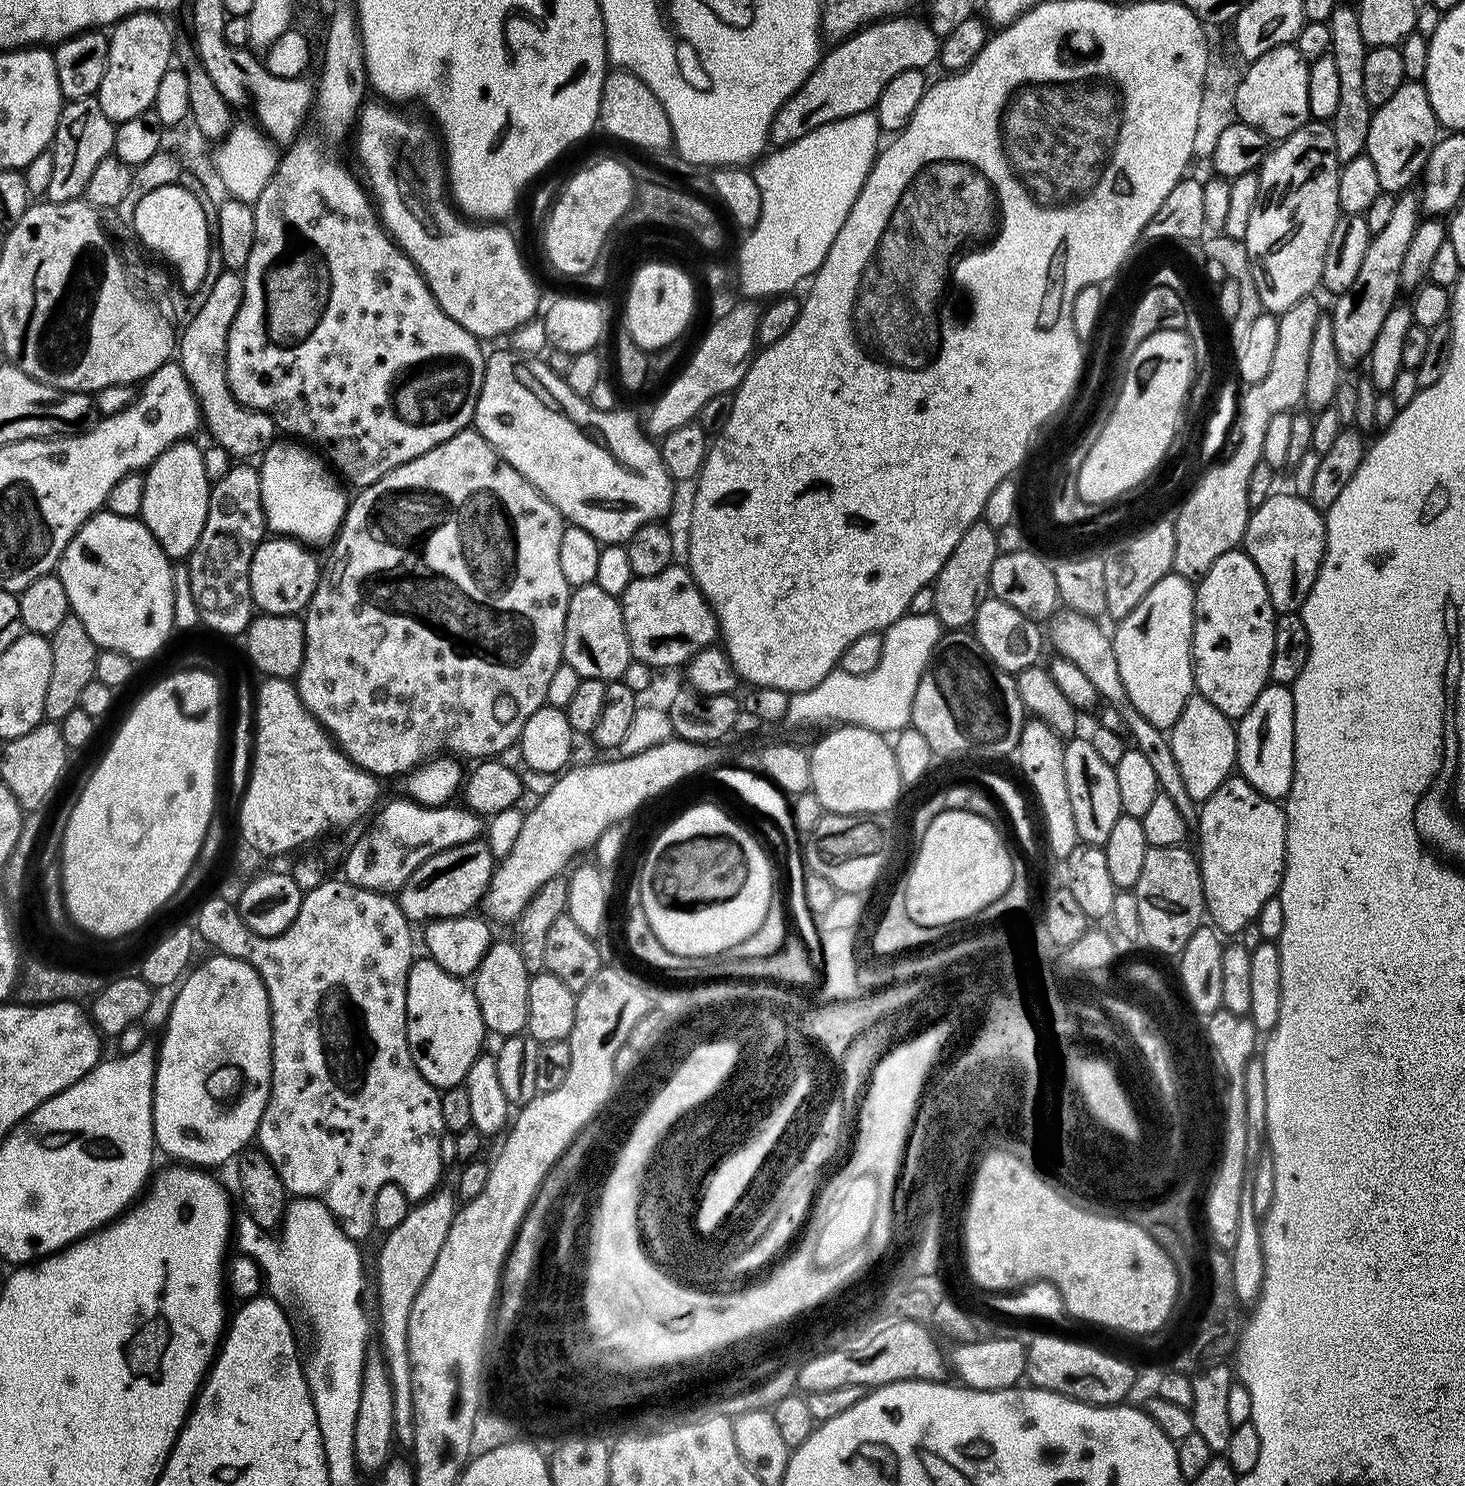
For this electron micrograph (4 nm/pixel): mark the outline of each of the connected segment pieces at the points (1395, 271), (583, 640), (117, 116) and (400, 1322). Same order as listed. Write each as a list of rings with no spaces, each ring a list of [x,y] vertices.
[[[1400,194],[1396,196],[1396,205],[1382,230],[1373,232],[1372,240],[1366,246],[1366,254],[1362,254],[1362,266],[1358,266],[1358,274],[1351,286],[1343,289],[1340,301],[1336,304],[1336,312],[1331,313],[1334,326],[1334,346],[1338,346],[1340,363],[1351,366],[1365,359],[1368,351],[1374,346],[1376,331],[1382,326],[1382,318],[1397,303],[1396,292],[1401,291],[1400,271],[1402,257],[1410,247],[1410,238],[1414,238],[1414,230],[1422,219],[1421,200],[1416,194]]]
[[[596,583],[575,589],[568,597],[562,650],[563,663],[578,670],[581,680],[619,681],[626,666],[633,663],[619,599],[606,594]]]
[[[135,12],[111,29],[106,78],[102,78],[98,99],[102,114],[116,124],[126,122],[126,118],[138,118],[138,114],[151,109],[154,94],[158,94],[158,85],[162,83],[162,74],[166,74],[173,63],[172,32],[164,20],[167,19],[155,12]]]
[[[442,1186],[434,1193],[415,1203],[408,1211],[401,1225],[388,1232],[378,1252],[376,1260],[376,1284],[378,1286],[378,1318],[380,1320],[380,1340],[382,1342],[382,1359],[391,1378],[394,1400],[393,1437],[397,1445],[412,1447],[414,1440],[413,1390],[411,1382],[411,1364],[408,1352],[409,1318],[412,1304],[423,1282],[429,1276],[440,1248],[456,1213],[455,1191]]]

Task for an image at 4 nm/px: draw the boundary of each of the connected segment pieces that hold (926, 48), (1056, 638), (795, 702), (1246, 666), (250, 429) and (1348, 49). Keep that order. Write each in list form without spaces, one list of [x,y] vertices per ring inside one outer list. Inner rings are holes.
[[[911,15],[893,16],[887,20],[877,20],[874,24],[867,24],[861,32],[855,32],[841,44],[829,47],[820,57],[820,65],[810,74],[810,78],[780,107],[770,126],[769,141],[773,145],[783,146],[790,142],[798,142],[798,138],[806,138],[810,130],[818,130],[818,126],[826,126],[826,122],[838,122],[842,118],[850,118],[854,114],[873,111],[878,102],[878,94],[886,82],[902,74],[902,70],[915,68],[931,69],[931,64],[937,63],[940,55],[941,37],[936,36],[923,19],[911,20]]]
[[[1061,609],[1057,611],[1050,620],[1050,634],[1048,638],[1050,644],[1056,648],[1057,655],[1064,656],[1068,661],[1073,662],[1074,666],[1094,683],[1097,695],[1104,701],[1105,705],[1117,711],[1125,729],[1131,736],[1133,745],[1139,749],[1142,754],[1146,754],[1146,758],[1150,761],[1161,791],[1174,801],[1174,806],[1181,811],[1182,818],[1186,820],[1189,826],[1199,823],[1199,805],[1197,801],[1190,798],[1189,791],[1186,790],[1186,784],[1179,773],[1178,764],[1174,761],[1174,754],[1169,737],[1163,729],[1155,727],[1148,722],[1146,718],[1142,718],[1135,709],[1130,696],[1126,692],[1126,688],[1122,686],[1121,675],[1118,674],[1118,662],[1114,655],[1112,639],[1109,633],[1104,632],[1097,624],[1093,617],[1078,614],[1072,609]]]
[[[933,613],[906,614],[898,618],[883,631],[882,658],[878,658],[878,666],[874,666],[870,674],[846,674],[833,670],[818,682],[818,686],[789,695],[784,720],[794,726],[855,726],[881,734],[903,731],[912,722],[918,682],[932,661],[932,655],[941,647],[940,632],[940,619]]]
[[[1243,550],[1222,554],[1204,576],[1196,589],[1196,620],[1192,624],[1192,682],[1195,691],[1206,698],[1222,714],[1230,718],[1247,716],[1258,697],[1270,684],[1270,658],[1274,658],[1274,626],[1278,613],[1272,608],[1266,582],[1258,574],[1258,566]]]
[[[236,270],[222,272],[202,308],[179,333],[178,362],[182,366],[186,382],[190,382],[192,393],[200,404],[200,411],[206,421],[206,432],[208,428],[209,434],[212,435],[211,443],[222,446],[222,450],[226,450],[234,458],[256,458],[274,443],[278,429],[268,413],[239,404],[226,378],[228,335],[230,326],[242,306],[243,297],[243,275]]]
[[[1344,2],[1337,3],[1334,14],[1330,14],[1327,22],[1330,30],[1330,54],[1334,58],[1334,66],[1338,69],[1338,110],[1334,110],[1331,118],[1332,133],[1334,134],[1334,150],[1341,165],[1350,162],[1350,158],[1365,155],[1366,134],[1370,134],[1370,122],[1374,111],[1370,102],[1366,102],[1364,88],[1364,67],[1366,54],[1370,45],[1362,38],[1360,14]]]

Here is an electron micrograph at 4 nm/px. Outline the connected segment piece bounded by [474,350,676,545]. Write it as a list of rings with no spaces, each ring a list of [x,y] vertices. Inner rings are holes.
[[[505,350],[487,357],[474,428],[498,450],[503,460],[510,462],[522,478],[530,481],[560,511],[569,525],[586,530],[601,545],[627,545],[639,528],[665,519],[663,516],[671,510],[676,492],[657,441],[645,431],[641,421],[639,424],[630,413],[620,411],[603,412],[585,397],[574,394],[564,377],[554,374],[543,359]],[[590,501],[622,502],[622,510],[608,512],[590,506]]]

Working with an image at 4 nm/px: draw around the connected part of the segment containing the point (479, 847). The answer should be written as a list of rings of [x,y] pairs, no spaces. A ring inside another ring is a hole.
[[[479,838],[468,841],[464,845],[454,846],[452,849],[442,850],[434,854],[428,861],[422,862],[412,874],[408,881],[400,888],[398,903],[402,914],[409,922],[427,922],[430,920],[441,920],[451,916],[466,916],[473,911],[475,904],[479,905],[488,893],[488,885],[492,883],[494,871],[494,859],[487,839]]]

